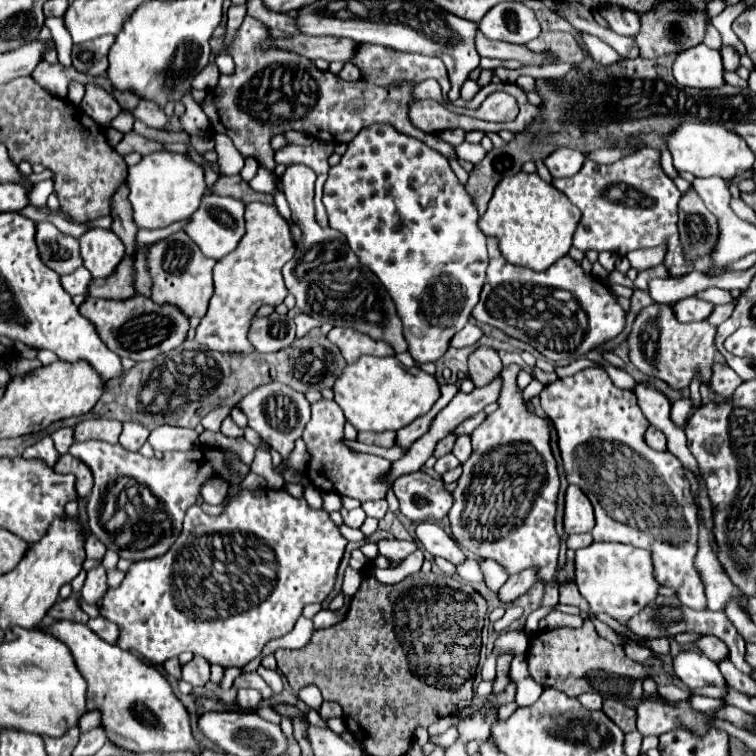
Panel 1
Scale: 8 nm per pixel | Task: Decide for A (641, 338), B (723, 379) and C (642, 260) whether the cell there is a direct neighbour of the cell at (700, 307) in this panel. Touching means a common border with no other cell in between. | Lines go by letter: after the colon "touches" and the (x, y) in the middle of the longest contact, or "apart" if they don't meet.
A: touches (683, 322)
B: apart
C: apart

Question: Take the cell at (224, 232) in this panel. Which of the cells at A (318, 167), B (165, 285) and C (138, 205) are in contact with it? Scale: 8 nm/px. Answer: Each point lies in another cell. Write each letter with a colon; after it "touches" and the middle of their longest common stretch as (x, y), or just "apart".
A: apart
B: touches (198, 246)
C: touches (199, 205)

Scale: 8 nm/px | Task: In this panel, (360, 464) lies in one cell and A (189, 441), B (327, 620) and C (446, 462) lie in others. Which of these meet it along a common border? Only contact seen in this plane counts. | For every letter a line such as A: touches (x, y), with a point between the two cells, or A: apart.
A: apart
B: apart
C: apart

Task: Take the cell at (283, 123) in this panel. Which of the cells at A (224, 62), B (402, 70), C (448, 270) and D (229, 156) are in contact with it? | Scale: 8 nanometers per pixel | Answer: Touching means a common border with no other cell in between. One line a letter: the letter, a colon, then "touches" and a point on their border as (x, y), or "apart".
A: touches (233, 62)
B: touches (398, 82)
C: touches (405, 134)
D: touches (232, 142)

